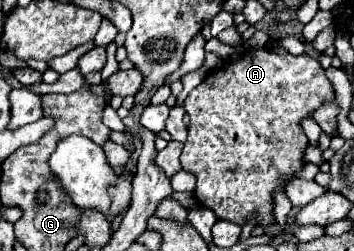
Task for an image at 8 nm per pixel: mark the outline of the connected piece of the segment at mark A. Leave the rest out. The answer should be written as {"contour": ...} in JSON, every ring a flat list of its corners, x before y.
{"contour":[[260,48,260,50,246,50,242,54,240,60,236,62,224,62,218,70,212,70,208,72,208,76,204,78,204,82,200,86,196,86,188,98,184,100,184,110,186,114,190,116,190,124,188,124,188,140,184,142,184,150,182,150,182,156,180,156,180,162,182,162,182,168,192,172,196,176,196,188,194,188,194,198,198,200,200,206,204,208,210,208,218,218,222,220,232,220,236,224,244,224,244,220,254,214,258,218,258,224,260,226,270,226,274,224,274,198,272,198,272,192,276,186,282,186,292,180,292,174,298,172,302,168,302,156,304,156,304,150,308,146,308,138,306,134,302,132,300,128,300,120,308,114,312,114,318,106,322,106,324,102,328,100,334,100,334,88,330,84,330,80,326,78,324,74,324,68,318,64,318,60,302,54,302,56,292,56,288,54,284,48,280,50,266,50,266,48]]}

